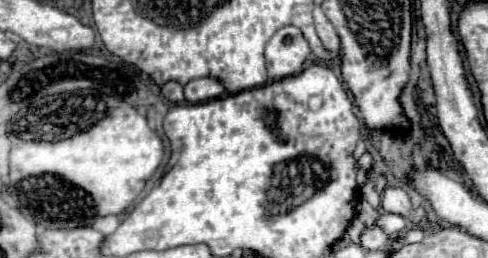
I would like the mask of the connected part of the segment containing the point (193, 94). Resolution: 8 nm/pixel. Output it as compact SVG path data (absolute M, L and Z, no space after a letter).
M197 78L189 84L185 84L183 90L185 90L185 100L191 102L191 104L205 102L205 100L211 100L211 98L219 98L227 92L223 82L217 80L217 78Z

